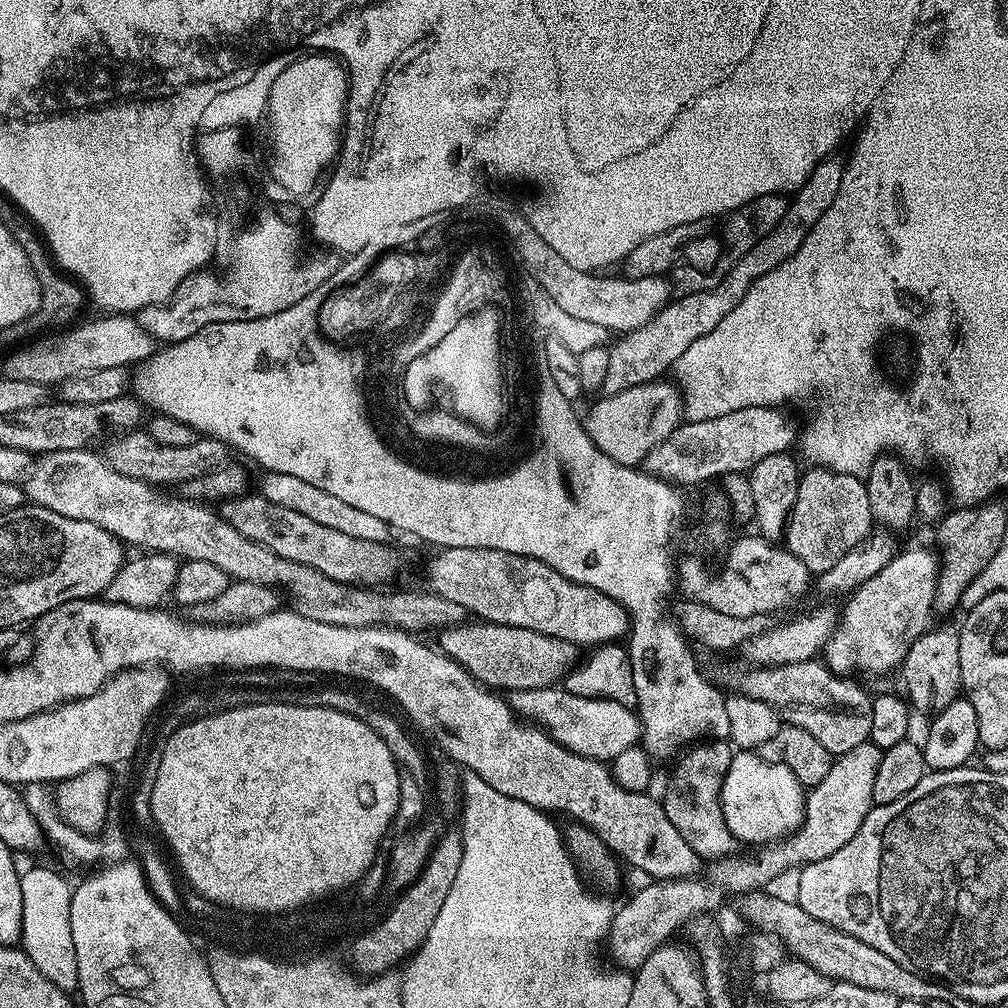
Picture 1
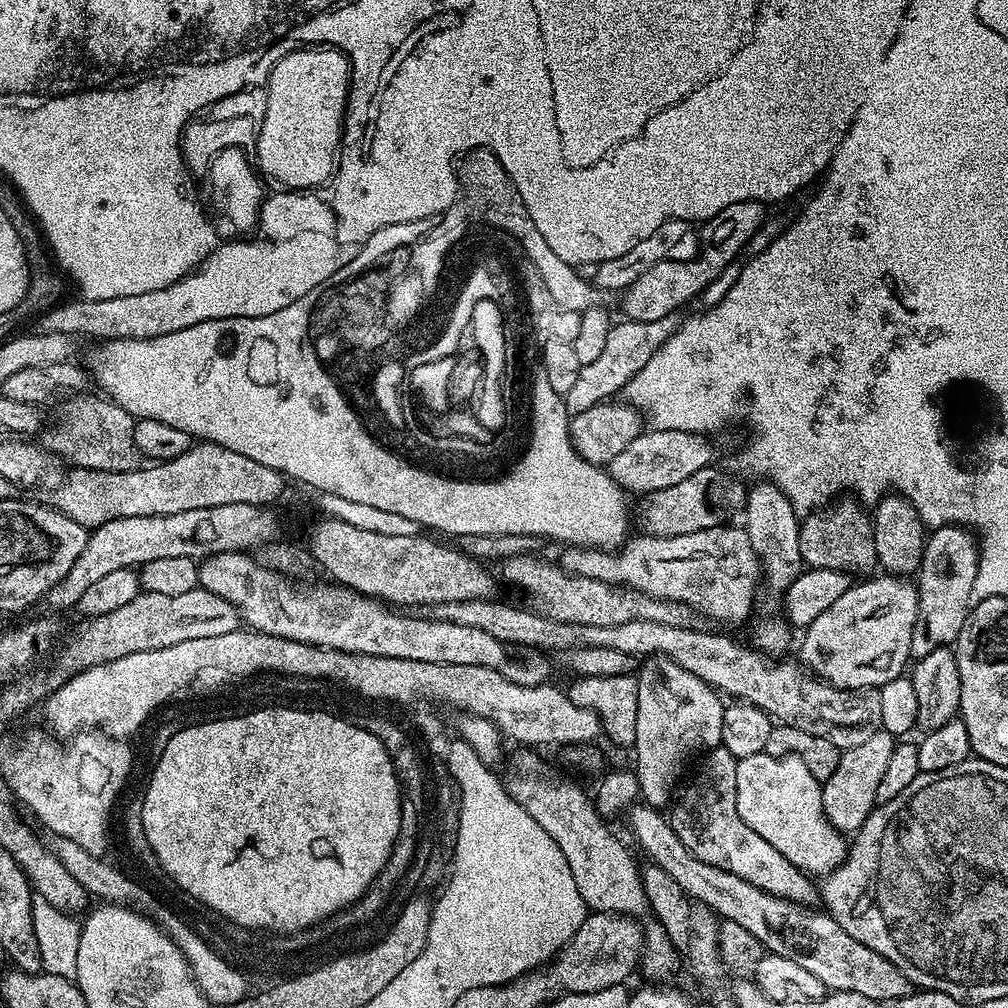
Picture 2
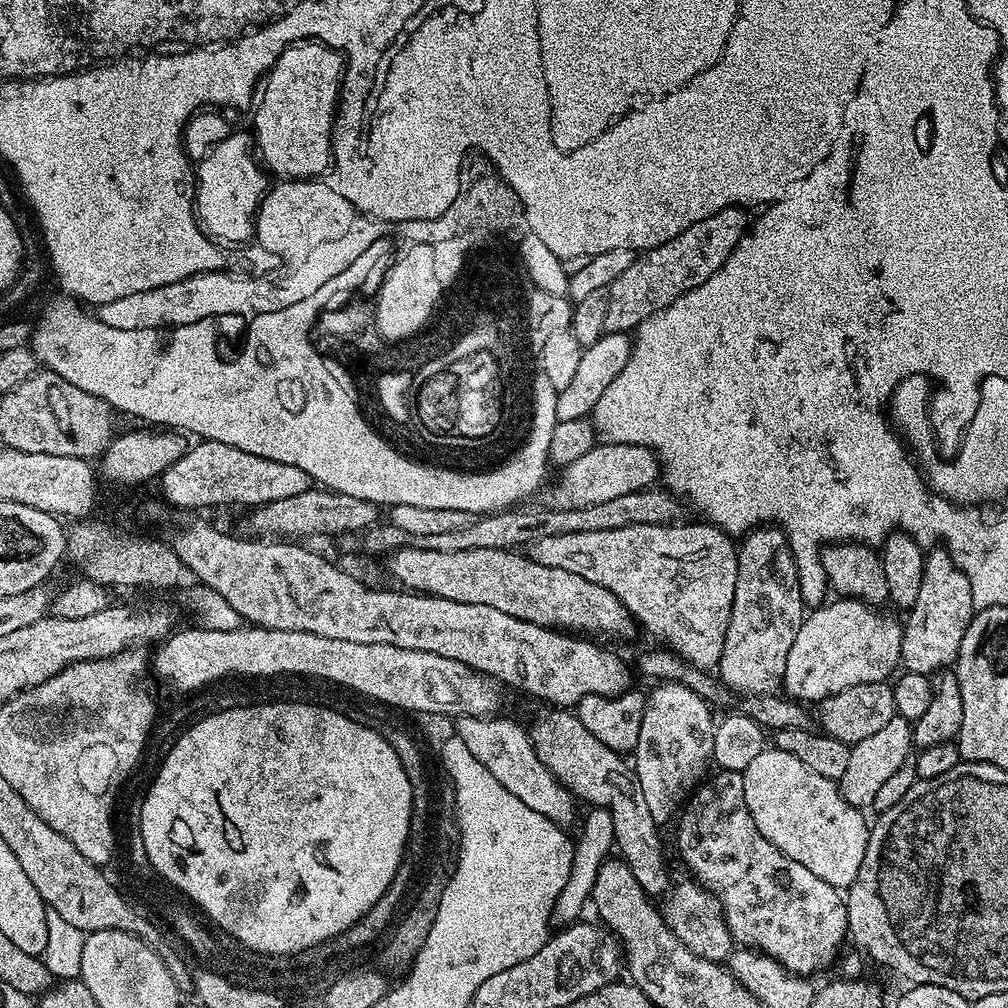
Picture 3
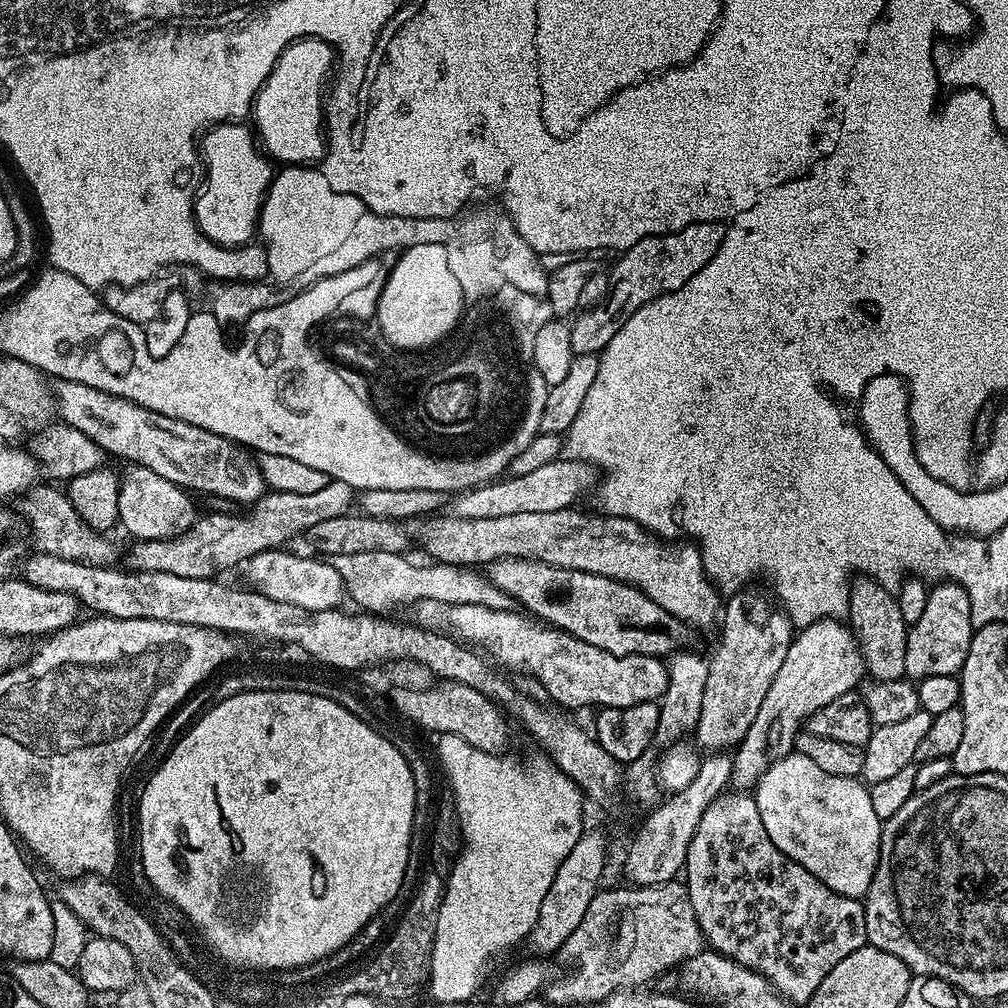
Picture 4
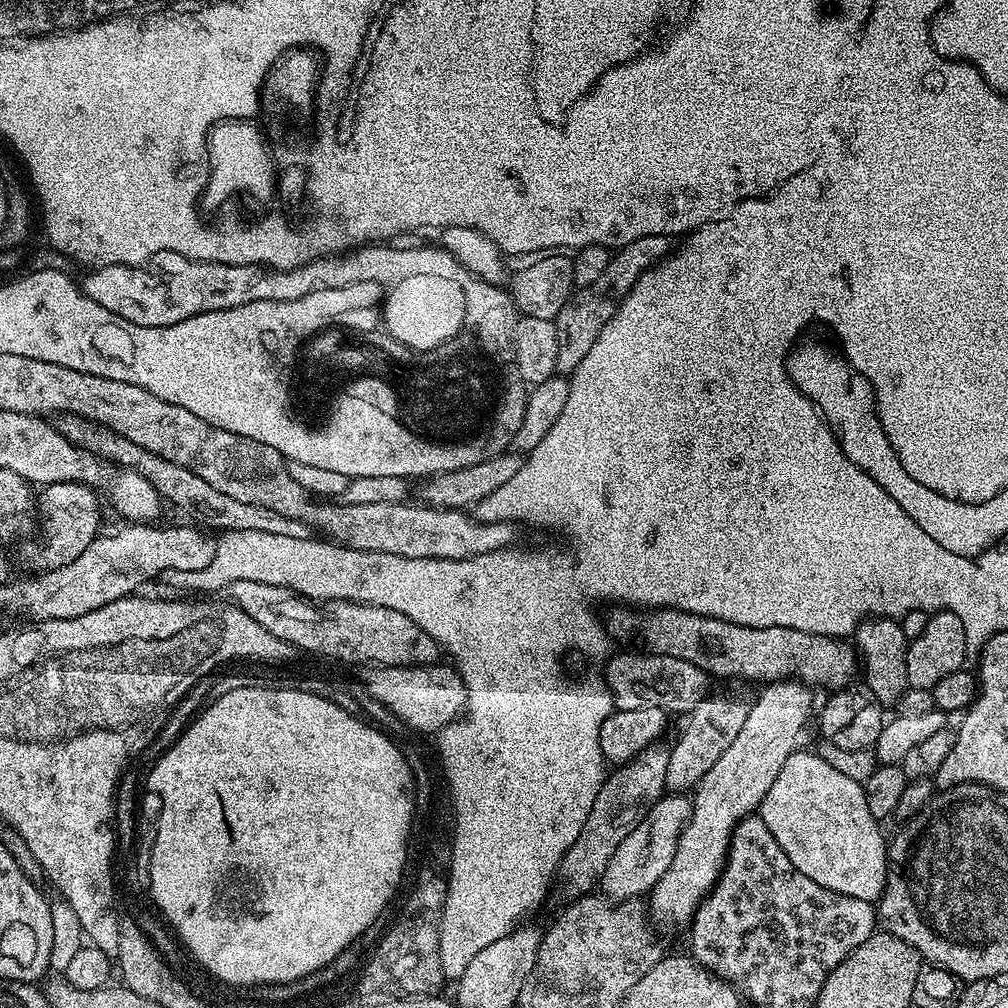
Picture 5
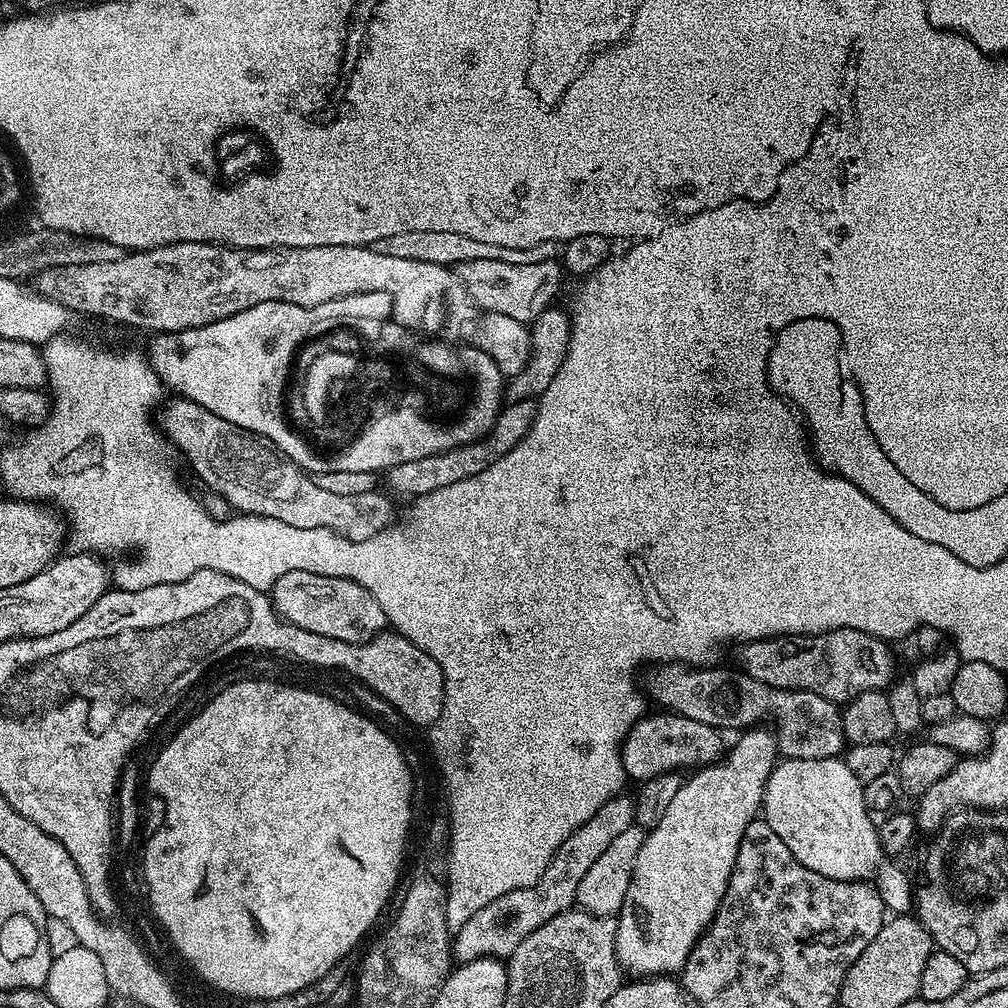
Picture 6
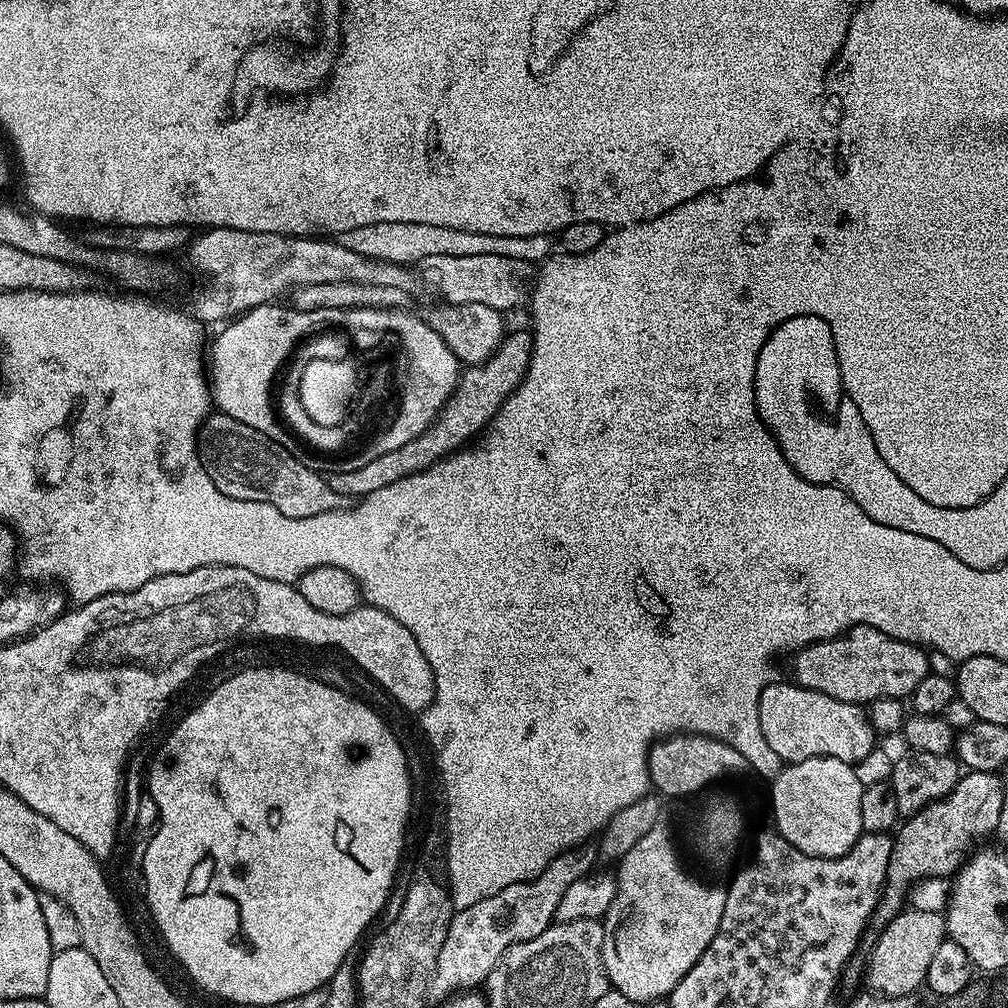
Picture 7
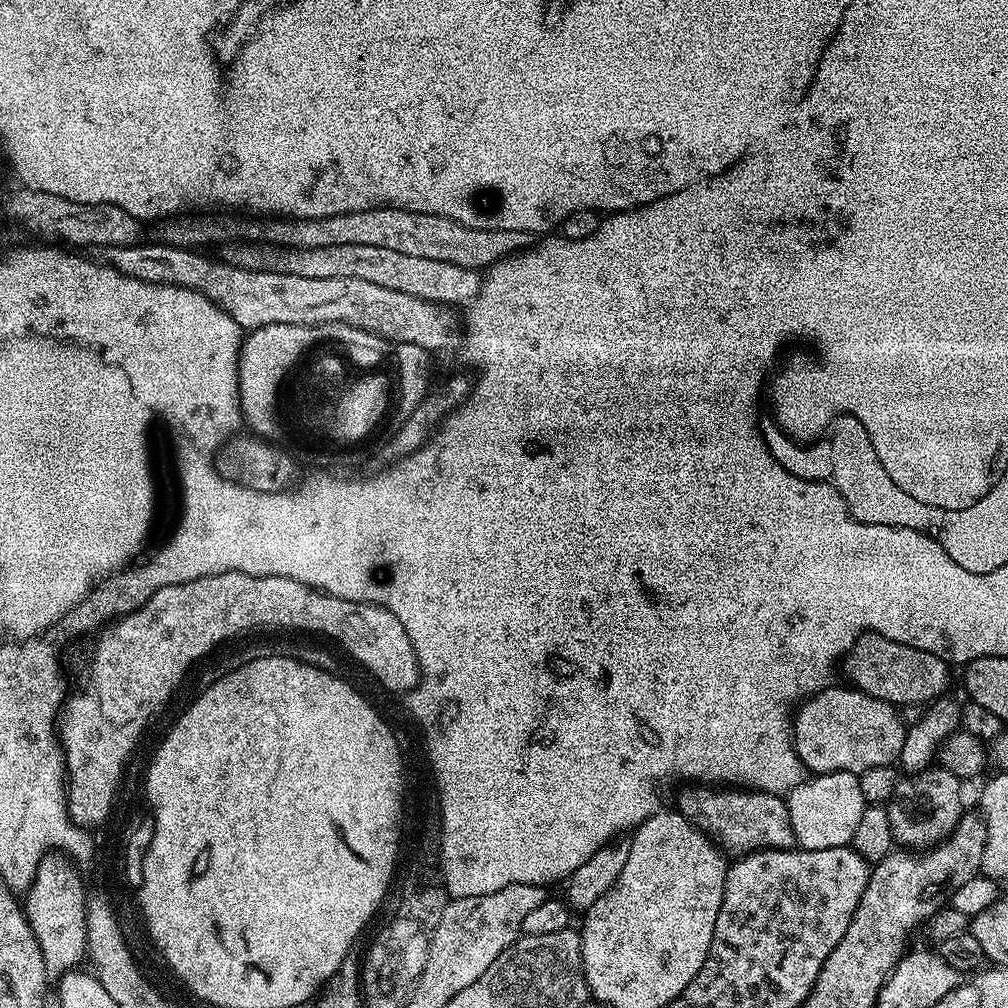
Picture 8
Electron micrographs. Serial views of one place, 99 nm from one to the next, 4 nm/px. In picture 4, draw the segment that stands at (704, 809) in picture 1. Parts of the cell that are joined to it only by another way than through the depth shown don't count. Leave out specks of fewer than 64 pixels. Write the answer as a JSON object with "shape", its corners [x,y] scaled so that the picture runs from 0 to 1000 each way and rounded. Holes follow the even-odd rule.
{"shape":[[[722,784],[696,808],[692,823],[683,840],[677,862],[683,878],[685,899],[692,911],[698,936],[705,943],[716,946],[760,969],[771,984],[787,998],[796,998],[812,982],[812,977],[839,946],[857,939],[861,928],[857,899],[852,892],[823,883],[808,867],[788,855],[760,827],[756,808],[752,808],[749,789],[738,784]]]}

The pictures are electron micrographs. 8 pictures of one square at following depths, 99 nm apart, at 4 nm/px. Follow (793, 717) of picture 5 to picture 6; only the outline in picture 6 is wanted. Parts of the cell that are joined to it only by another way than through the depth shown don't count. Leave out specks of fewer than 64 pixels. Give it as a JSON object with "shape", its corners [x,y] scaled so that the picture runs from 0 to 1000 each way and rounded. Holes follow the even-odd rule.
{"shape":[[[747,720],[737,727],[738,730],[730,739],[721,743],[720,749],[713,756],[695,761],[688,765],[687,771],[680,773],[676,777],[673,788],[669,788],[669,793],[665,795],[665,800],[661,800],[661,808],[653,812],[653,815],[642,822],[637,839],[633,843],[633,851],[629,855],[629,863],[625,871],[625,879],[621,883],[621,891],[617,895],[611,915],[611,949],[616,961],[620,965],[624,964],[627,970],[642,970],[645,968],[662,968],[671,966],[678,961],[681,950],[685,950],[685,942],[694,934],[698,924],[702,922],[702,916],[710,909],[714,902],[714,896],[718,890],[718,884],[722,878],[722,872],[726,866],[726,860],[732,847],[732,839],[736,835],[736,827],[740,827],[740,819],[744,819],[746,813],[751,813],[758,797],[758,778],[764,772],[767,762],[772,757],[772,743],[770,740],[770,727],[758,723],[758,720]]]}

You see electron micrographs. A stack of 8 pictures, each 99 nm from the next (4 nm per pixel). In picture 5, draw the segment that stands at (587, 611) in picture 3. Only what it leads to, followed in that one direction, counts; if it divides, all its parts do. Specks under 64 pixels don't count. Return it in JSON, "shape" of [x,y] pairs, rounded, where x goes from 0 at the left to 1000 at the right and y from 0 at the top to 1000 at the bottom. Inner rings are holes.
{"shape":[[[623,601],[608,603],[611,604],[603,615],[601,611],[601,623],[610,634],[612,631],[615,635],[627,635],[632,631],[639,638],[638,646],[688,657],[688,661],[706,673],[732,671],[736,675],[758,675],[754,677],[793,675],[811,684],[828,685],[841,682],[851,671],[851,648],[837,633],[793,627],[780,621],[732,621],[716,613],[658,601],[640,606],[640,611],[630,611],[627,608],[630,606]]]}

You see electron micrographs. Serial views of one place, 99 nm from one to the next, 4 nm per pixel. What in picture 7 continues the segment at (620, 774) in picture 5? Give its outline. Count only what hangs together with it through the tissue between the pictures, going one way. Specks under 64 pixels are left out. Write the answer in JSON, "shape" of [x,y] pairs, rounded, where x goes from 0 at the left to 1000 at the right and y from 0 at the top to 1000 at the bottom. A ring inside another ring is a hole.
{"shape":[[[572,839],[558,846],[557,849],[552,849],[544,856],[542,863],[538,863],[530,873],[507,877],[502,879],[502,883],[494,883],[494,887],[486,891],[478,891],[478,895],[470,895],[470,899],[451,902],[442,917],[442,935],[438,935],[438,942],[435,942],[435,954],[427,977],[428,991],[439,994],[444,989],[453,987],[457,982],[466,982],[471,978],[479,977],[484,971],[486,962],[490,962],[490,958],[506,938],[514,935],[522,935],[546,920],[552,911],[554,895],[558,895],[562,883],[565,883],[565,878],[573,875],[573,871],[584,868],[588,864],[587,856],[592,856],[592,842],[583,840],[587,839]]]}

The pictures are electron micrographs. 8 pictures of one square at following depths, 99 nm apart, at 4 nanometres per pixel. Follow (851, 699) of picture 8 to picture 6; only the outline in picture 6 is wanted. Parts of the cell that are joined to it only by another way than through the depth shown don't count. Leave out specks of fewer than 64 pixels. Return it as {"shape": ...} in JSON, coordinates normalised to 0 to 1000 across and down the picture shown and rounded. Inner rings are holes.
{"shape":[[[653,659],[638,668],[637,683],[642,693],[656,703],[688,712],[688,716],[702,718],[711,724],[741,724],[753,719],[757,710],[763,710],[770,717],[768,725],[773,749],[784,754],[820,754],[838,745],[837,715],[830,699],[819,692],[812,692],[812,688],[765,683],[729,662],[710,662]]]}

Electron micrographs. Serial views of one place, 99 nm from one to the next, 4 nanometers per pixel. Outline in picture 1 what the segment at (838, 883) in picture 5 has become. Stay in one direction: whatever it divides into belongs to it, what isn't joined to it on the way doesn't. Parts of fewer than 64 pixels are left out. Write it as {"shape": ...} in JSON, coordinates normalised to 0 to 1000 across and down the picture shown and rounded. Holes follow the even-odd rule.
{"shape":[[[734,744],[727,749],[714,785],[714,803],[718,809],[724,827],[738,839],[757,839],[779,829],[785,829],[798,815],[798,796],[800,783],[788,772],[779,758],[765,758],[756,753],[749,745]]]}

